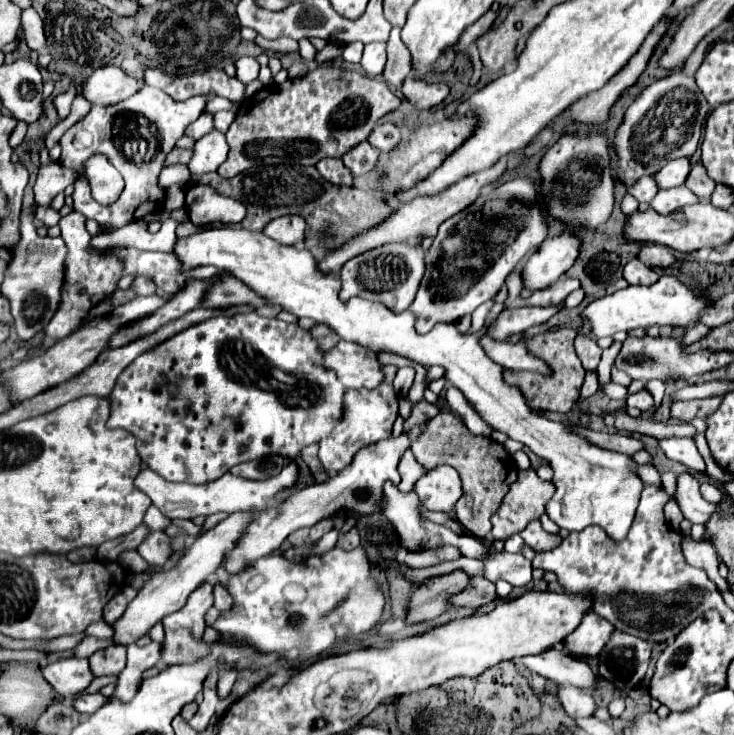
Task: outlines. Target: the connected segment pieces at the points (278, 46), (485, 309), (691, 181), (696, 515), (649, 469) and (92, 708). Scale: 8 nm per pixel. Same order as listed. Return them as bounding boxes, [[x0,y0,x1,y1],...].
[[254,36,298,52],[467,300,495,334],[686,162,716,202],[676,474,718,524],[637,464,663,490],[74,694,106,714]]

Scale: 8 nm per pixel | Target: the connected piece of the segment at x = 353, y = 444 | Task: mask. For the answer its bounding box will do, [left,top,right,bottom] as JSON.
[318,366,398,474]

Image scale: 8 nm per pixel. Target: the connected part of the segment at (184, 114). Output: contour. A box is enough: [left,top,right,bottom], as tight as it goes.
[60,86,216,228]

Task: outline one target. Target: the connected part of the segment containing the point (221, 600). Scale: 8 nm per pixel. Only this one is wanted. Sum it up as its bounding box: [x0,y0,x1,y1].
[214,586,234,612]

